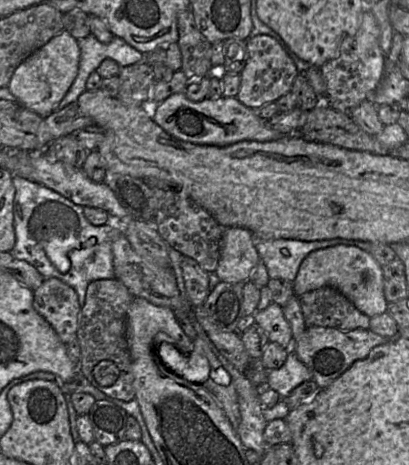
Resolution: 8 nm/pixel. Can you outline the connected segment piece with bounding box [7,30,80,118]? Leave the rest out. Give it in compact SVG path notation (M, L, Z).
M62 30L15 69L7 88L18 103L45 118L57 111L57 105L77 75L79 61L80 48L77 40Z

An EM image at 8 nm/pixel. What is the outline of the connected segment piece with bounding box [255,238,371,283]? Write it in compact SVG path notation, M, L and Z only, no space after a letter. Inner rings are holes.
M333 238L316 241L274 239L256 241L259 259L267 268L269 279L284 279L293 282L302 260L313 250L338 244L356 246L364 251L371 250L371 242Z

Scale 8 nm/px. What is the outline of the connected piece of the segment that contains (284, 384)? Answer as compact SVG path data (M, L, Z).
M289 349L284 364L278 369L269 370L267 386L284 398L301 383L312 380L312 377L311 371Z

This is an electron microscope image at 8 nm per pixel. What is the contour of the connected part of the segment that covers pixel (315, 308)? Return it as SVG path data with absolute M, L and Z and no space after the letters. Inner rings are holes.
M325 285L299 296L306 327L332 327L341 330L368 329L370 318L337 289Z

